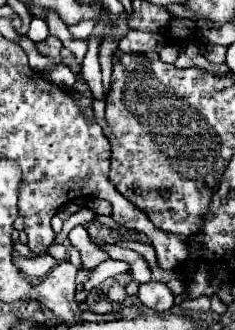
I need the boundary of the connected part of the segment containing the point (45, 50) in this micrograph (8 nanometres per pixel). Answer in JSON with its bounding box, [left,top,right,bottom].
[36,36,62,62]

